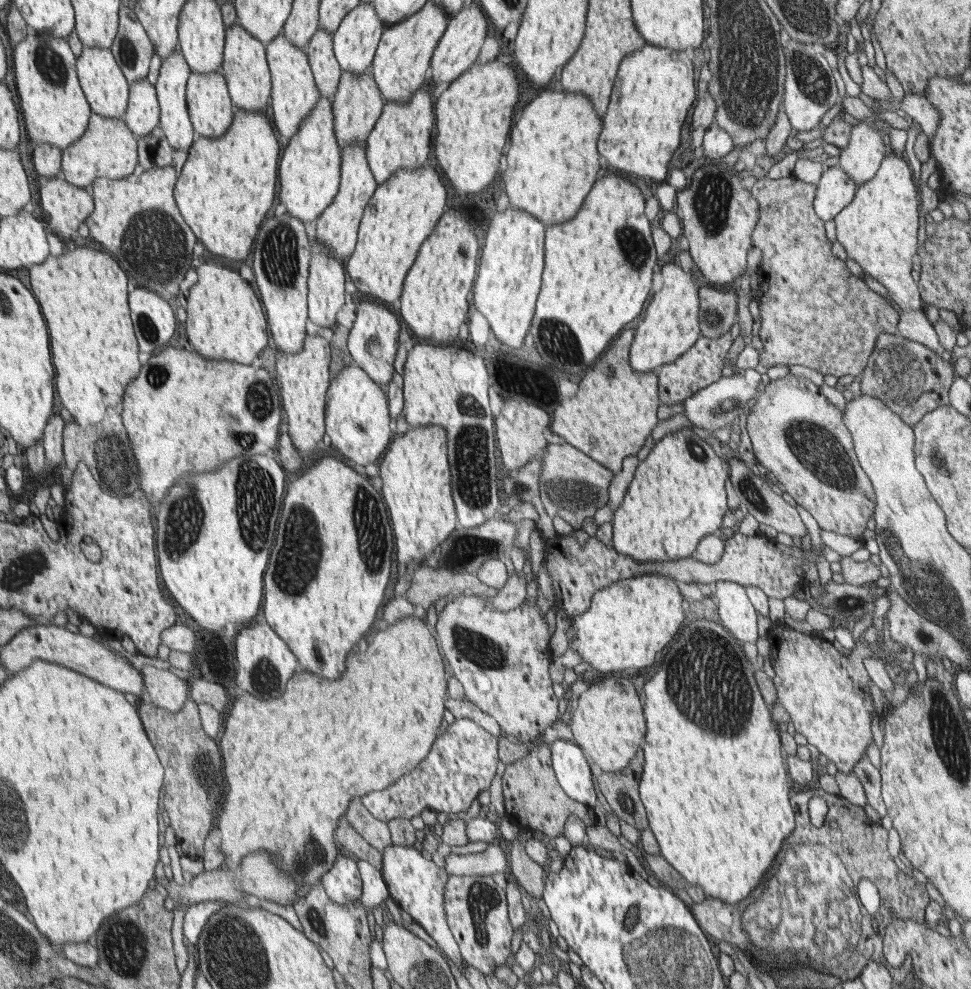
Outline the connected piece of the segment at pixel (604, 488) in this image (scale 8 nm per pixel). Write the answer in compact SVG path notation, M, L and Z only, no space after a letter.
M550 443L539 459L542 460L540 480L580 480L596 488L598 502L600 498L602 502L609 500L609 486L616 475L570 443Z

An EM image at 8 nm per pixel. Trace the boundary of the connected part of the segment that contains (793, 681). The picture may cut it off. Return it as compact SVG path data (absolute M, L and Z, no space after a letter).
M780 622L773 625L769 636L771 643L771 665L776 675L773 678L779 694L780 704L791 716L792 729L806 737L806 740L816 746L828 761L834 762L837 770L843 773L852 773L853 766L866 755L866 749L872 742L870 731L870 712L874 709L874 702L868 693L871 678L867 674L863 660L869 657L878 657L876 650L868 648L863 640L855 640L856 649L849 655L840 653L832 643L816 634L806 635L796 631L787 624Z

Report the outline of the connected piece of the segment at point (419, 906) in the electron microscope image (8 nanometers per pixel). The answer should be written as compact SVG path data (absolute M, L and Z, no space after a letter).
M403 845L387 846L383 853L383 868L381 873L384 874L384 880L389 889L392 899L402 910L412 916L415 925L420 925L436 942L442 954L454 961L454 964L461 970L465 969L467 963L463 960L458 944L452 936L452 931L448 926L445 911L444 891L448 883L449 874L442 868L436 866L431 860L426 860L414 847L404 847Z

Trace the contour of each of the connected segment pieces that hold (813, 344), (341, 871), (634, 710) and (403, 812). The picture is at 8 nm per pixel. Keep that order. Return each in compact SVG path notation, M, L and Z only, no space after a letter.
M789 176L779 179L770 179L770 177L763 177L758 179L756 183L751 188L753 195L758 199L758 204L761 205L760 218L758 219L757 226L753 230L753 241L754 246L757 250L757 256L755 264L759 272L759 288L757 291L757 297L759 302L759 309L761 310L761 322L762 326L759 330L759 339L764 346L763 352L758 352L760 354L760 365L764 367L774 367L776 365L801 365L806 368L815 370L816 372L826 375L832 375L835 377L846 376L860 376L863 374L864 369L866 369L868 359L874 351L876 346L876 339L880 337L883 333L888 335L898 334L898 321L899 312L892 307L888 301L881 295L878 296L876 292L872 290L864 283L863 278L857 277L850 273L846 263L838 259L832 253L832 243L828 236L826 236L826 230L824 229L824 221L819 218L815 213L813 202L815 199L815 192L817 191L817 186L812 183L806 183L794 176Z
M344 855L339 856L334 867L321 879L326 894L336 904L348 904L359 900L362 894L362 880L358 863Z
M606 677L606 680L594 682L588 690L580 697L572 700L574 704L572 712L573 739L576 744L586 752L590 753L590 758L598 766L599 772L620 771L626 769L636 756L638 751L643 750L646 744L646 719L645 719L645 700L640 698L642 692L638 692L638 684L632 684L624 677Z
M468 718L455 719L453 723L447 724L442 734L435 739L432 751L412 772L401 776L383 791L372 791L360 797L363 806L377 820L386 824L393 819L412 819L420 817L425 808L433 809L438 813L459 813L470 808L474 798L482 790L489 790L496 768L498 768L498 743L493 733L482 728L476 721Z

